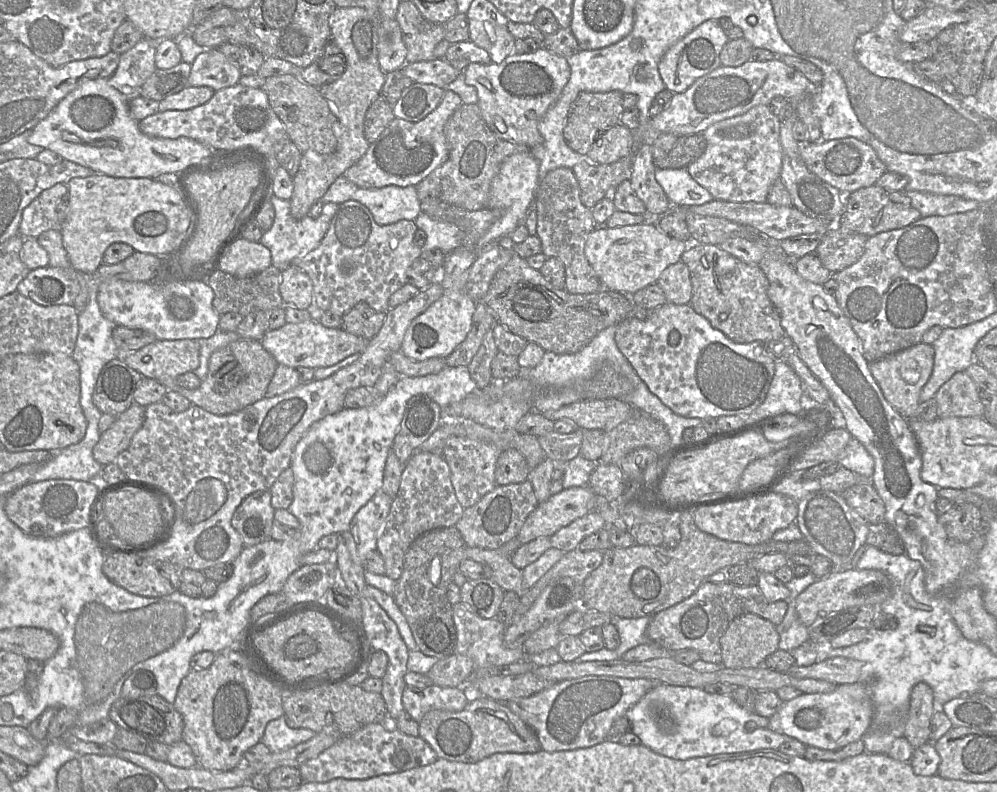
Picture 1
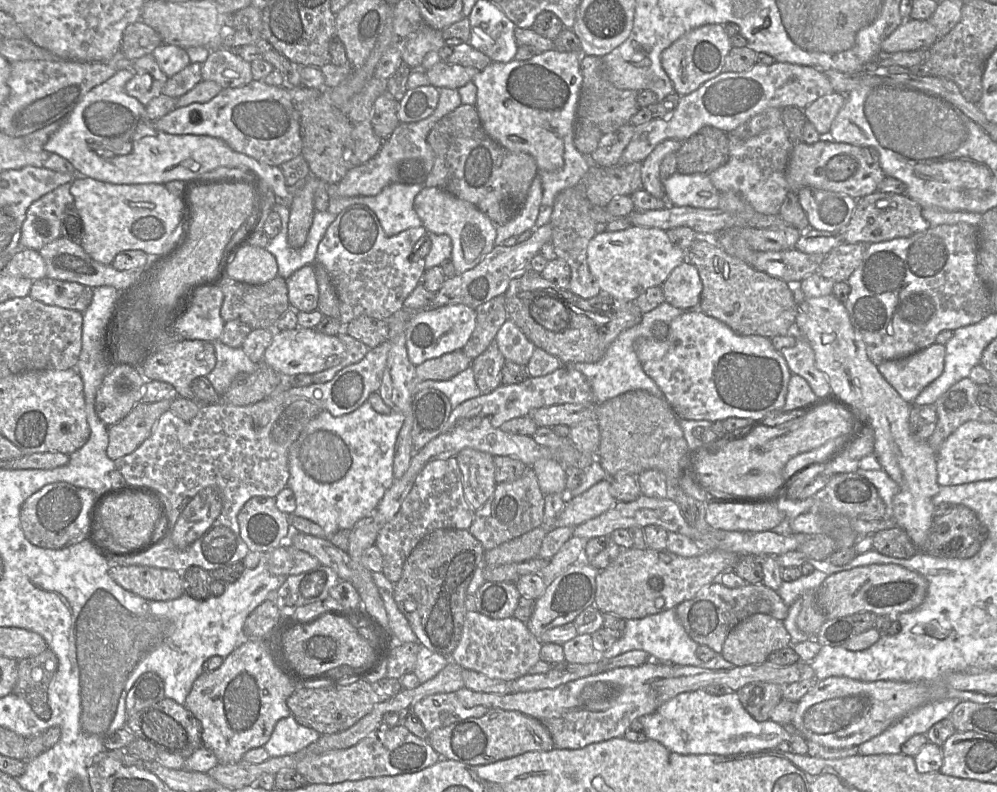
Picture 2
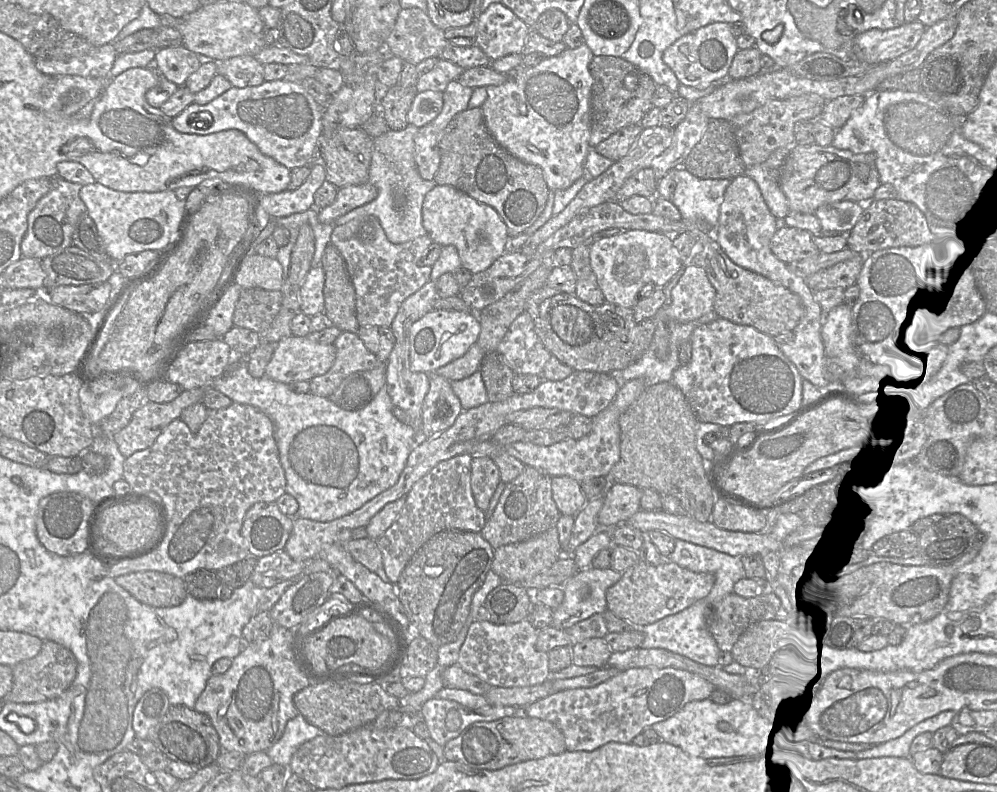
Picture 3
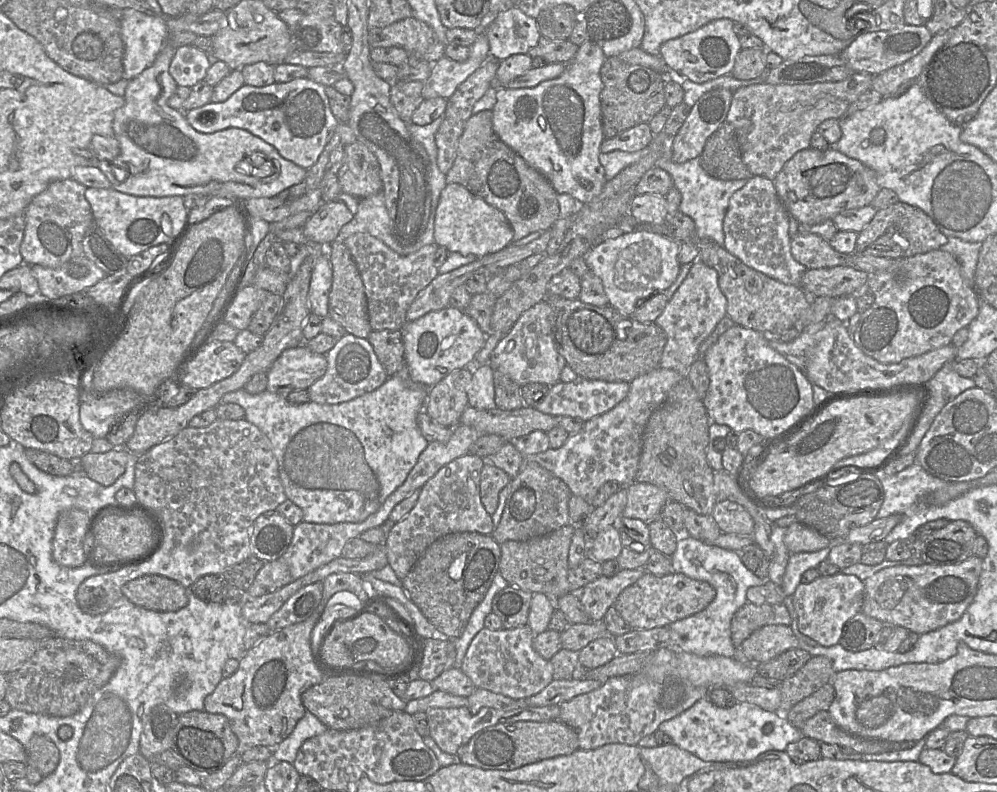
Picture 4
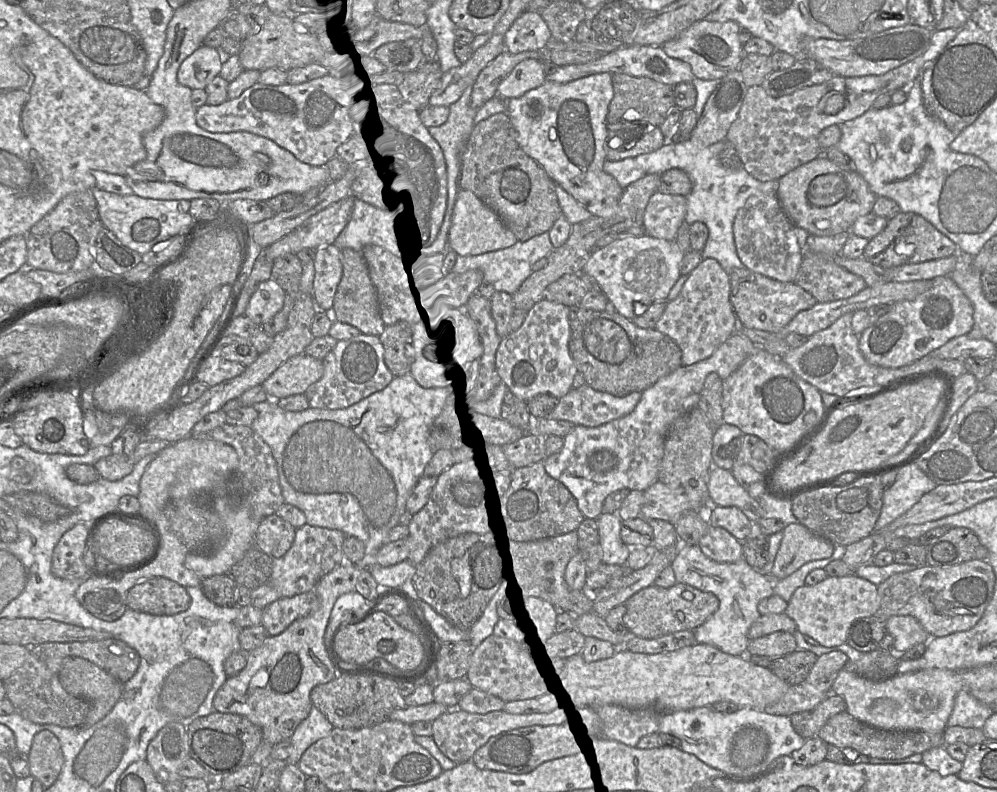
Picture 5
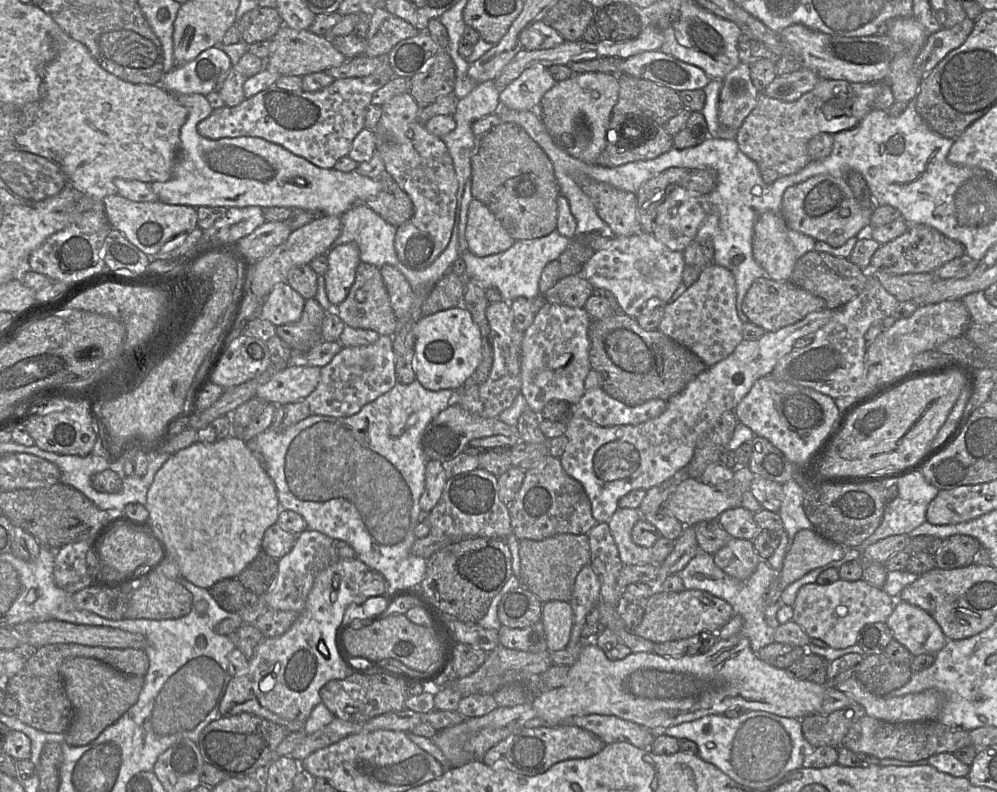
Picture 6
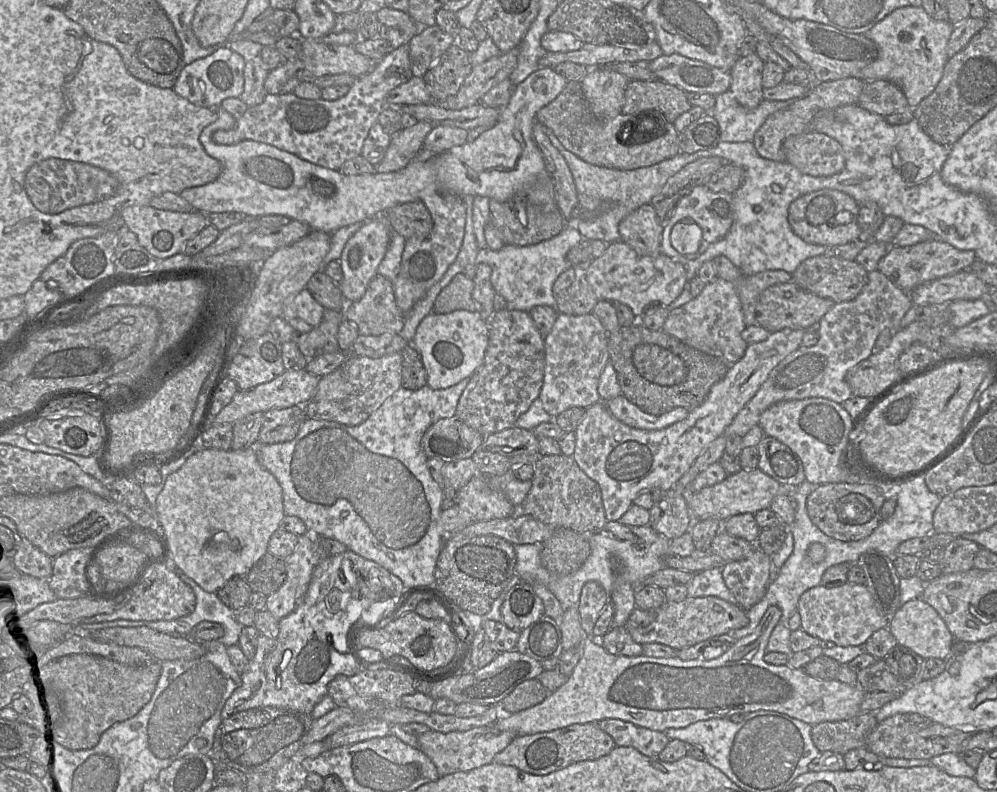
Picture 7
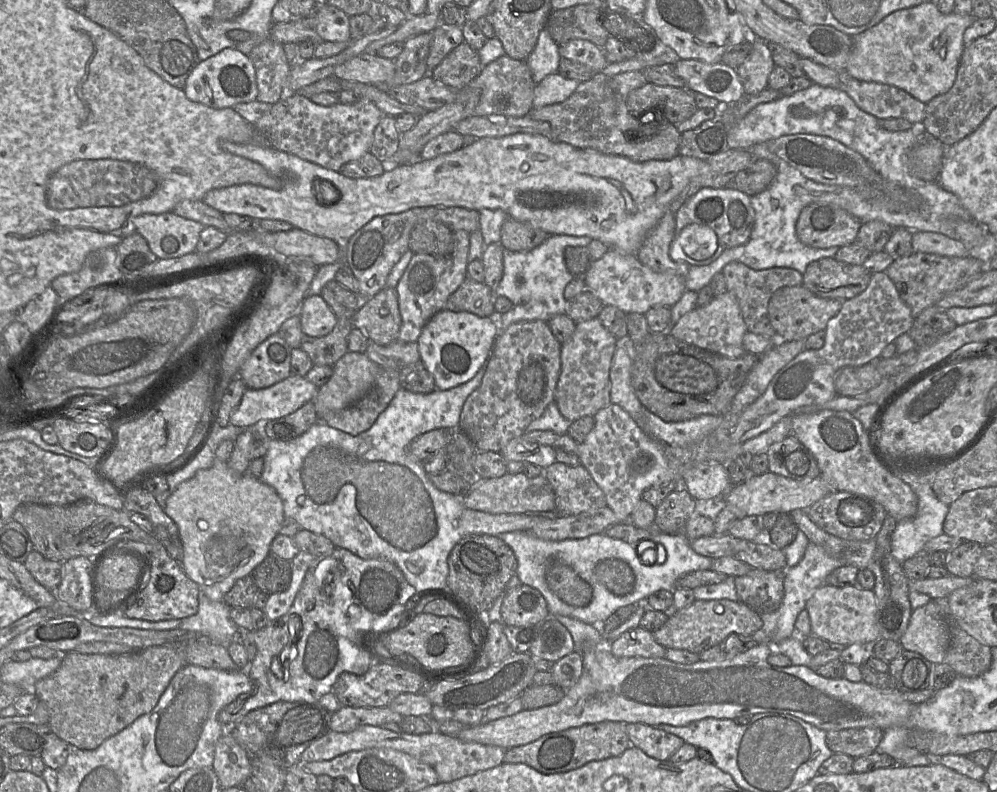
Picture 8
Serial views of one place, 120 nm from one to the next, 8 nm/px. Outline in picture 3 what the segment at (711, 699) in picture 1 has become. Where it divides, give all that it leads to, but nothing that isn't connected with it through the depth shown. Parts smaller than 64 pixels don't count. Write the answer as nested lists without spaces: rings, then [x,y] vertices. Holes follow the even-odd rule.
[[[710,698],[694,700],[670,718],[651,726],[662,742],[679,747],[688,755],[701,758],[754,756],[764,752],[781,752],[783,744],[794,734],[783,721],[767,721],[755,710],[749,700],[732,699],[727,704],[717,704]]]

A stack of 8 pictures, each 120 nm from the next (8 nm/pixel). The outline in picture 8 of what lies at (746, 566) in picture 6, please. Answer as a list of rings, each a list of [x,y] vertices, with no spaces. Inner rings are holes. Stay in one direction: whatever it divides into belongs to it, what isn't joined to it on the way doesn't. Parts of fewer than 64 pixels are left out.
[[[752,569],[745,575],[734,577],[738,601],[759,614],[776,611],[784,596],[782,573],[783,572]]]

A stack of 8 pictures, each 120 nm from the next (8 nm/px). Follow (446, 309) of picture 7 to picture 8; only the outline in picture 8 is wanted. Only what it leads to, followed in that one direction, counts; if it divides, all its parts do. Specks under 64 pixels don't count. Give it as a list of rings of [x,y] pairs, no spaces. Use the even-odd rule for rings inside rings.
[[[468,276],[458,289],[449,296],[444,309],[467,311],[481,317],[496,318],[496,297],[498,296],[488,285]]]

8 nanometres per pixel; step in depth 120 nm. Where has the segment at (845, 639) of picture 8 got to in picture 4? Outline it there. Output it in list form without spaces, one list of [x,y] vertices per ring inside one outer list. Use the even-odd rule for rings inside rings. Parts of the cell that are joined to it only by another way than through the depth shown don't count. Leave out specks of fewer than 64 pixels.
[[[841,572],[831,576],[820,575],[807,584],[800,583],[792,595],[800,633],[826,647],[838,644],[846,622],[862,612],[864,592],[865,585],[861,579]]]

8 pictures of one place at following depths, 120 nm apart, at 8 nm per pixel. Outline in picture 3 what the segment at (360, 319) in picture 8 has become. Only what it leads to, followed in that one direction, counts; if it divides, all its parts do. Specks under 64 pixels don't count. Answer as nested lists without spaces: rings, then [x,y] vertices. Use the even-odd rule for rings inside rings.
[[[331,243],[326,247],[320,264],[325,271],[324,313],[341,331],[357,333],[355,288],[339,250]]]

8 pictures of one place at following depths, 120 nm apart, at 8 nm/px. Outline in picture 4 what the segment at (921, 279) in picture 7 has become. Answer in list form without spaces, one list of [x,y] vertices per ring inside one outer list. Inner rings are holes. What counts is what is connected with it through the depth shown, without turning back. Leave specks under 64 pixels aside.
[[[898,201],[886,208],[877,210],[869,224],[858,233],[855,250],[866,256],[896,259],[940,249],[947,241],[948,237],[939,230],[931,217],[924,211]]]

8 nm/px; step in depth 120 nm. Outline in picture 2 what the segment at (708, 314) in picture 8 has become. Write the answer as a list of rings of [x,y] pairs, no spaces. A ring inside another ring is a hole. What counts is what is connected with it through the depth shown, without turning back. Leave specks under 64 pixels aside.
[[[685,260],[661,286],[665,301],[683,310],[698,309],[703,284],[695,265]]]

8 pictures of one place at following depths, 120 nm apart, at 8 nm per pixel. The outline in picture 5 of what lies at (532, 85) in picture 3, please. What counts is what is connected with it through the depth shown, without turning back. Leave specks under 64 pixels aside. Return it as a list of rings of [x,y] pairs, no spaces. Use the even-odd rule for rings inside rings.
[[[592,74],[567,83],[545,81],[518,98],[508,99],[506,113],[516,131],[517,141],[523,151],[537,161],[550,178],[562,186],[592,215],[611,218],[619,210],[623,188],[603,169],[606,160],[605,143],[608,138],[607,111],[613,97],[612,74]]]

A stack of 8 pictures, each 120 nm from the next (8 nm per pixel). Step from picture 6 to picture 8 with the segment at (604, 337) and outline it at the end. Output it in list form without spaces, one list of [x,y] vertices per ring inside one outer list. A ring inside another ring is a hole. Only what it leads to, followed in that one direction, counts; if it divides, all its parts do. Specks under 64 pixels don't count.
[[[651,332],[641,342],[635,343],[635,355],[634,355],[632,370],[631,370],[631,381],[632,381],[632,385],[635,390],[635,393],[638,399],[640,400],[640,402],[642,403],[642,405],[651,413],[655,414],[656,416],[658,416],[660,419],[662,419],[665,422],[679,422],[679,421],[693,419],[701,415],[724,415],[728,411],[733,398],[743,386],[749,372],[756,364],[757,359],[758,359],[758,356],[755,356],[750,353],[746,353],[745,355],[739,358],[735,358],[735,359],[729,358],[723,355],[719,355],[719,354],[701,349],[697,346],[690,345],[684,341],[676,339],[670,333],[652,333]]]

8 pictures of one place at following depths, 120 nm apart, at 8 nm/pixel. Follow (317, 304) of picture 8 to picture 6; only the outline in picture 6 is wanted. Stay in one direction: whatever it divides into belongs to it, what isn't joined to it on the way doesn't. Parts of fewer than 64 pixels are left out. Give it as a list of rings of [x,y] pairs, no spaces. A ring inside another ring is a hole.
[[[280,282],[264,298],[259,317],[275,326],[297,322],[302,317],[305,301],[288,283]]]

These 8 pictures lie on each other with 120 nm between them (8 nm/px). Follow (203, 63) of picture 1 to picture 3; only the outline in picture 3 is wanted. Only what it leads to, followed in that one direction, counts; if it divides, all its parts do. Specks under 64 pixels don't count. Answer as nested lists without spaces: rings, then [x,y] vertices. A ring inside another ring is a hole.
[[[236,56],[213,62],[217,65],[217,74],[227,78],[234,87],[258,86],[265,81],[264,65],[253,56]]]

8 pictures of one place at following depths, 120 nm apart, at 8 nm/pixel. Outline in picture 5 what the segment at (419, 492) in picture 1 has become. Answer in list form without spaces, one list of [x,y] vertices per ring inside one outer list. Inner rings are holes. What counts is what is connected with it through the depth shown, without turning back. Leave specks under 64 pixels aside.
[[[473,463],[452,465],[438,476],[428,502],[408,521],[408,561],[417,566],[436,545],[462,534],[498,538],[500,515],[488,497],[488,473],[482,463]]]

